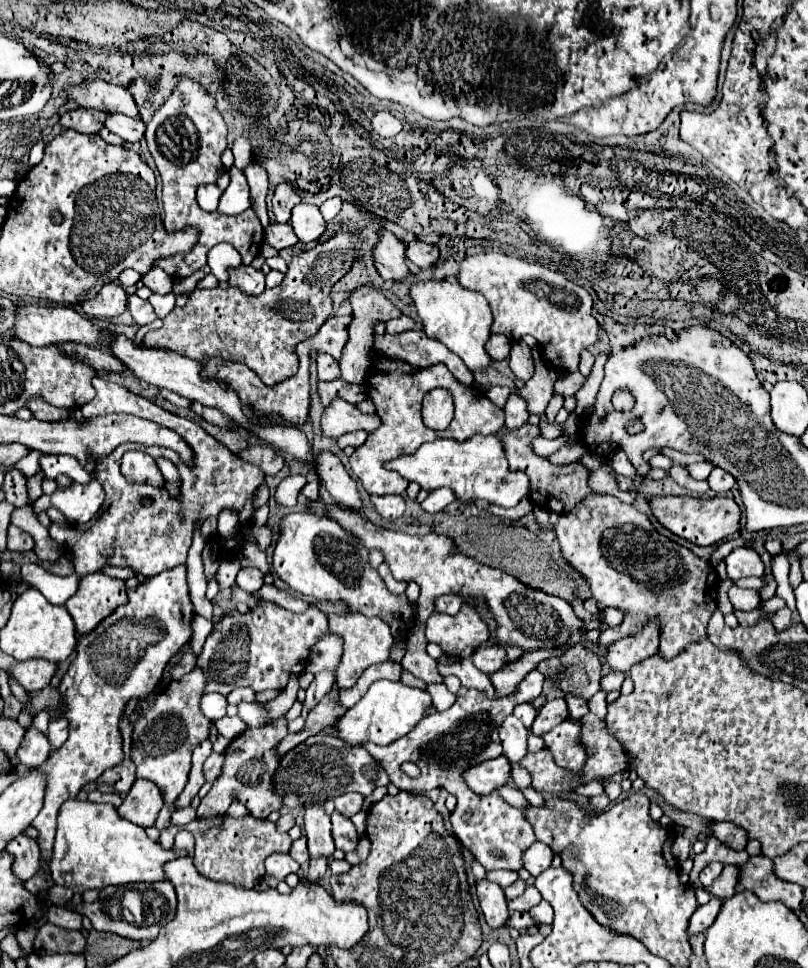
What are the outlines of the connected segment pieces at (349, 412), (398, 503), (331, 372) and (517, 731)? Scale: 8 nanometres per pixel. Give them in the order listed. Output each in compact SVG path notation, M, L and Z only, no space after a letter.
M334 398L322 412L322 424L320 430L324 436L328 438L338 438L346 432L354 432L354 430L366 430L372 432L376 426L380 424L380 420L376 420L376 416L366 416L362 414L356 406Z
M372 496L372 504L382 514L382 518L390 522L398 520L406 508L406 502L402 496Z
M318 354L316 356L316 366L318 366L318 378L320 380L336 380L336 378L340 378L338 362L332 356Z
M506 718L500 730L504 756L510 762L520 762L528 754L528 728L516 718Z

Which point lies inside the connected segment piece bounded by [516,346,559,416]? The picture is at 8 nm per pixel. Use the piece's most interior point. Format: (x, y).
(539, 389)

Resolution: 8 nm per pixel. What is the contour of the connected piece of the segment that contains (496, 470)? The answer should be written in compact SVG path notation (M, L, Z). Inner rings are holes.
M498 434L492 436L472 436L466 442L436 440L422 444L416 454L396 458L388 468L400 472L408 482L416 482L422 490L436 490L448 486L462 504L474 504L474 500L484 500L502 508L516 506L524 496L528 496L530 478L524 472L512 472L508 468L506 450Z

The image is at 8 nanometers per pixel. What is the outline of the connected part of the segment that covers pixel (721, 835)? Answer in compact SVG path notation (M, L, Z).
M710 822L708 832L722 844L730 846L732 850L744 850L748 842L748 836L744 834L744 830L732 822Z

